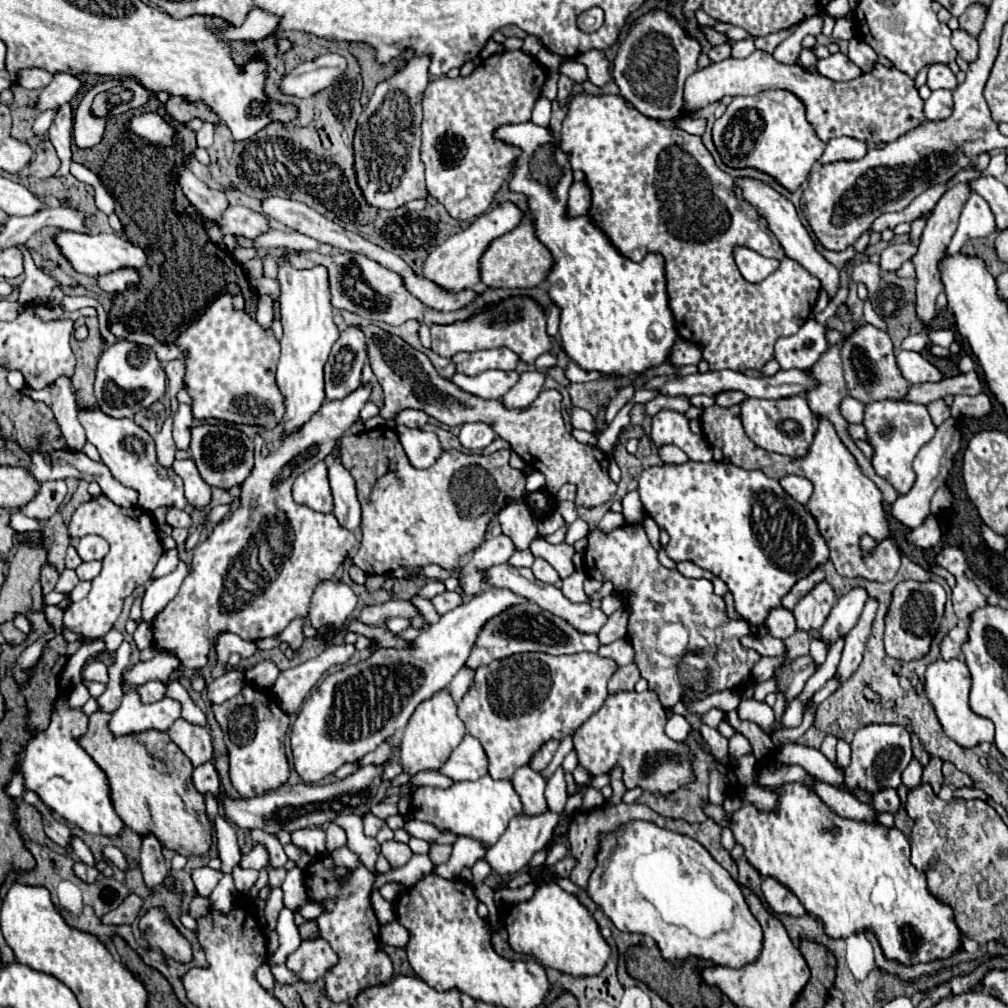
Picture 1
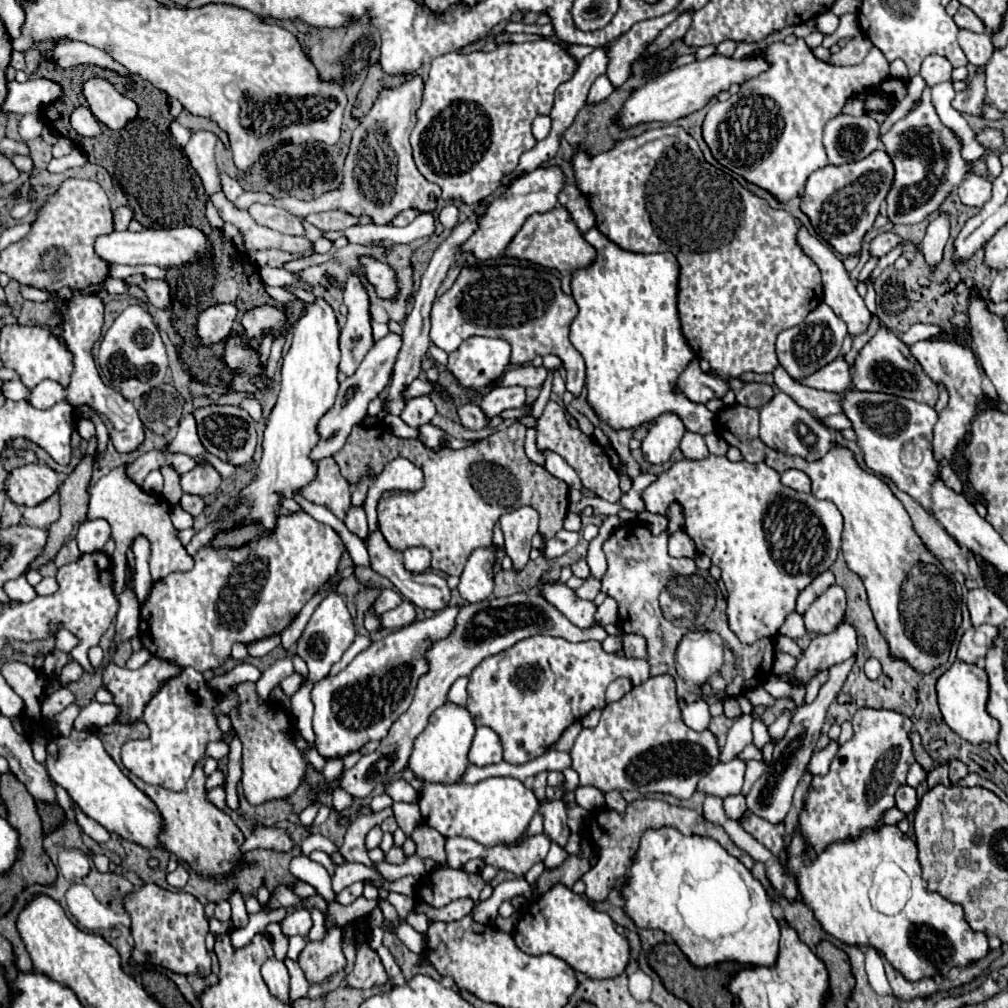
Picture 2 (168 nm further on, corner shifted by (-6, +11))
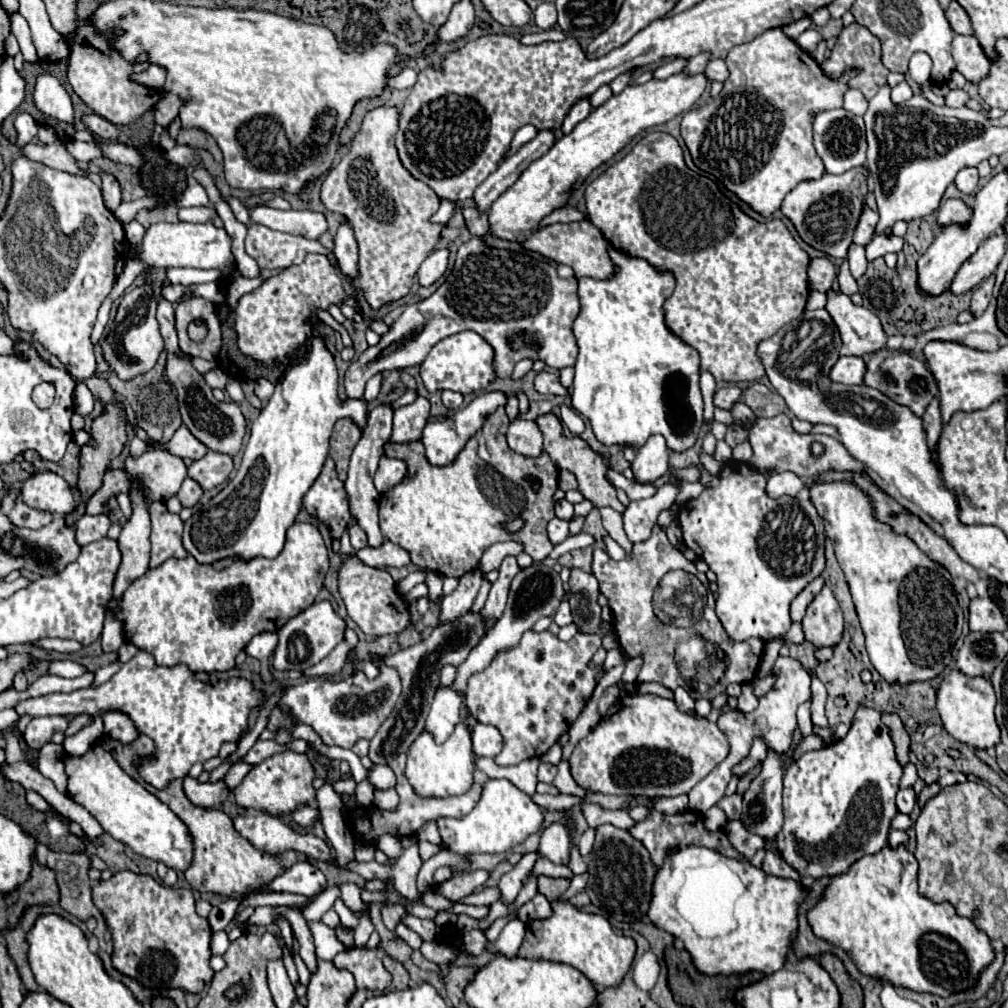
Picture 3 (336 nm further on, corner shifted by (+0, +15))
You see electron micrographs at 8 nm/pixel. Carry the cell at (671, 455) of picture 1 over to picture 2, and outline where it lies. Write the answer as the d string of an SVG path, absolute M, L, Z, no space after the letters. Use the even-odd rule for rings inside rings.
M686 432L682 442L680 442L680 450L686 458L694 458L694 460L702 460L706 458L710 452L706 448L706 442L704 442L704 436L700 434L694 434L694 432Z

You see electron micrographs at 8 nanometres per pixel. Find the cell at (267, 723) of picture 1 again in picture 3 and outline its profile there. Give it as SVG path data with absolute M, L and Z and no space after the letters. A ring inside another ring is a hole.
M286 750L286 752L274 754L272 758L260 762L242 780L242 784L234 790L236 802L242 808L262 810L262 812L268 812L272 816L284 816L284 814L294 812L298 806L316 802L316 790L312 786L314 778L316 778L316 772L314 772L314 766L308 760L308 756Z

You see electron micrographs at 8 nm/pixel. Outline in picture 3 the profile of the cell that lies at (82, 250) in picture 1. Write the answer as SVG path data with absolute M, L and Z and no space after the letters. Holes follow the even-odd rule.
M160 222L146 230L144 242L140 248L130 248L130 252L140 252L144 264L154 268L172 268L172 266L190 266L190 268L214 268L220 270L220 280L230 284L236 276L240 276L234 254L232 254L232 236L224 228L216 228L212 222L206 224L188 224L188 222Z

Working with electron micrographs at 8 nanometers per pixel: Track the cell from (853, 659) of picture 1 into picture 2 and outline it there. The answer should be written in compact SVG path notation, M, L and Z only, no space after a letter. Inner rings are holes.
M850 656L848 660L844 660L844 664L836 664L836 668L830 668L830 674L828 674L828 680L822 684L816 700L810 704L810 706L800 706L792 718L792 724L786 732L786 736L774 746L774 758L772 762L768 764L766 772L756 780L756 784L752 786L750 794L746 796L746 802L748 802L748 808L768 820L768 822L782 822L792 806L792 794L806 770L806 764L814 752L814 746L816 746L816 740L820 736L820 728L824 724L824 718L826 718L826 710L830 706L830 702L836 698L836 692L840 692L848 672L852 670L852 664L856 662L856 656Z

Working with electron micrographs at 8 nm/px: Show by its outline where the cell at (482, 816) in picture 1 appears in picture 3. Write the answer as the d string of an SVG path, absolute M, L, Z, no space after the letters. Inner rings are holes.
M488 780L482 788L482 796L476 804L476 808L466 814L464 818L438 818L438 828L442 836L444 848L448 848L454 854L504 854L512 850L514 846L522 844L530 834L536 834L542 830L544 824L544 812L532 802L532 798L518 790L512 782L508 780Z

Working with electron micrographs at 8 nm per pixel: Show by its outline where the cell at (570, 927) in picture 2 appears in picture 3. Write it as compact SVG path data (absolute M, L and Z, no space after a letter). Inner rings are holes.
M554 900L552 910L554 912L550 918L534 920L528 924L526 938L520 948L520 958L570 964L600 988L618 986L632 966L636 954L634 940L616 934L604 916L584 914L570 902Z

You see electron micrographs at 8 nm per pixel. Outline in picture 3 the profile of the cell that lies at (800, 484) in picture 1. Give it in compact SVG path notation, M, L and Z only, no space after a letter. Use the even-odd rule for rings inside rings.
M780 472L780 474L768 476L766 494L770 498L778 498L778 496L798 496L798 492L802 488L804 488L804 482L794 472Z

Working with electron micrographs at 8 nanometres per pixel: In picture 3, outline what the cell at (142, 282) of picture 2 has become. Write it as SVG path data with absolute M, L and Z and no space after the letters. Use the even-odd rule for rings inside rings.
M160 300L158 304L158 322L160 322L160 332L164 338L164 346L168 352L166 358L166 376L172 384L172 388L176 390L176 398L178 398L178 406L180 406L180 414L184 420L184 426L202 442L206 444L210 450L214 452L224 452L234 456L240 446L242 446L242 438L246 432L246 420L240 412L238 406L230 406L228 402L218 402L212 396L210 386L204 382L204 376L192 366L192 356L184 354L178 346L178 336L176 336L176 328L174 328L174 304L168 300Z

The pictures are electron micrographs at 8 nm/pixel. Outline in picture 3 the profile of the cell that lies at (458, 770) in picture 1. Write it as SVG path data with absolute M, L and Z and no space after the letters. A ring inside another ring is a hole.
M478 724L474 728L472 746L474 746L476 756L494 758L502 750L502 744L504 744L504 740L502 740L502 734L498 732L498 728L488 726L488 724Z

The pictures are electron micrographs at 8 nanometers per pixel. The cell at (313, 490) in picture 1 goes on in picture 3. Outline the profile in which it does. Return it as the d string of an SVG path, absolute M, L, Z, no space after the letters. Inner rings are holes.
M326 458L326 464L318 480L304 496L304 508L328 526L330 536L334 540L340 540L352 516L350 516L350 504L346 504L344 482L338 480L332 458Z

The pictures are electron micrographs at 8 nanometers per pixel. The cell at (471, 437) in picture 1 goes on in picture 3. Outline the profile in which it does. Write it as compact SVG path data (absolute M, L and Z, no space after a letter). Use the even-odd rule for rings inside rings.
M444 390L442 392L442 402L446 408L460 408L462 406L462 394L460 392L452 392L452 390Z

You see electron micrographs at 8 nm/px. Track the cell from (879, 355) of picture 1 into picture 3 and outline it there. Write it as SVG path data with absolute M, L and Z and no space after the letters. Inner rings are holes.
M884 348L876 354L872 354L872 358L866 362L866 366L868 366L868 372L864 376L864 384L880 390L896 404L908 406L916 416L922 416L926 412L928 404L938 396L938 386L936 386L934 376L926 368L926 364L914 356L908 356L908 354L898 352L898 350L892 352L892 350Z

